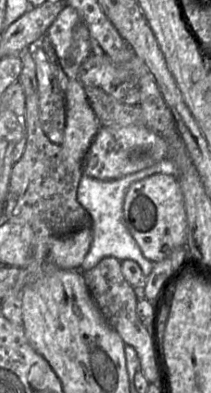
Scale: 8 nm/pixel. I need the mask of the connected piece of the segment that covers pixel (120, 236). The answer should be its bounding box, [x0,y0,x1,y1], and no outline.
[77,158,178,277]

